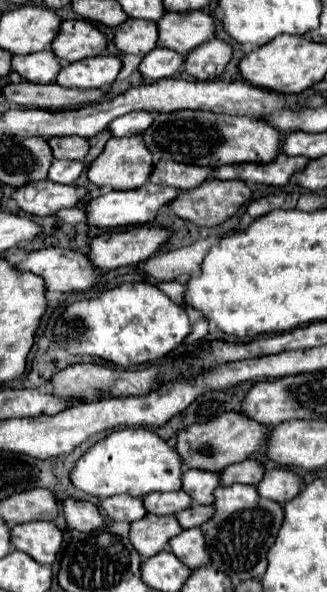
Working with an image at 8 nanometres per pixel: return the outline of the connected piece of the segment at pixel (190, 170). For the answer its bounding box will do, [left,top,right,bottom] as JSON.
[151,161,213,191]

